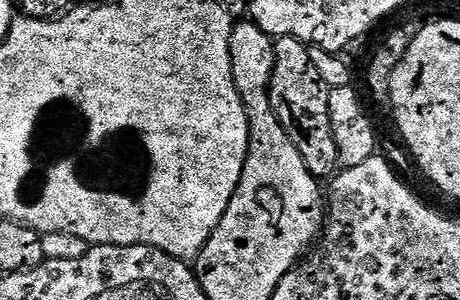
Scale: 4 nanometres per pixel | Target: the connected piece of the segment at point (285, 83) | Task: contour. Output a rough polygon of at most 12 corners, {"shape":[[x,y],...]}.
{"shape":[[274,40],[269,94],[311,174],[336,166],[308,44]]}

